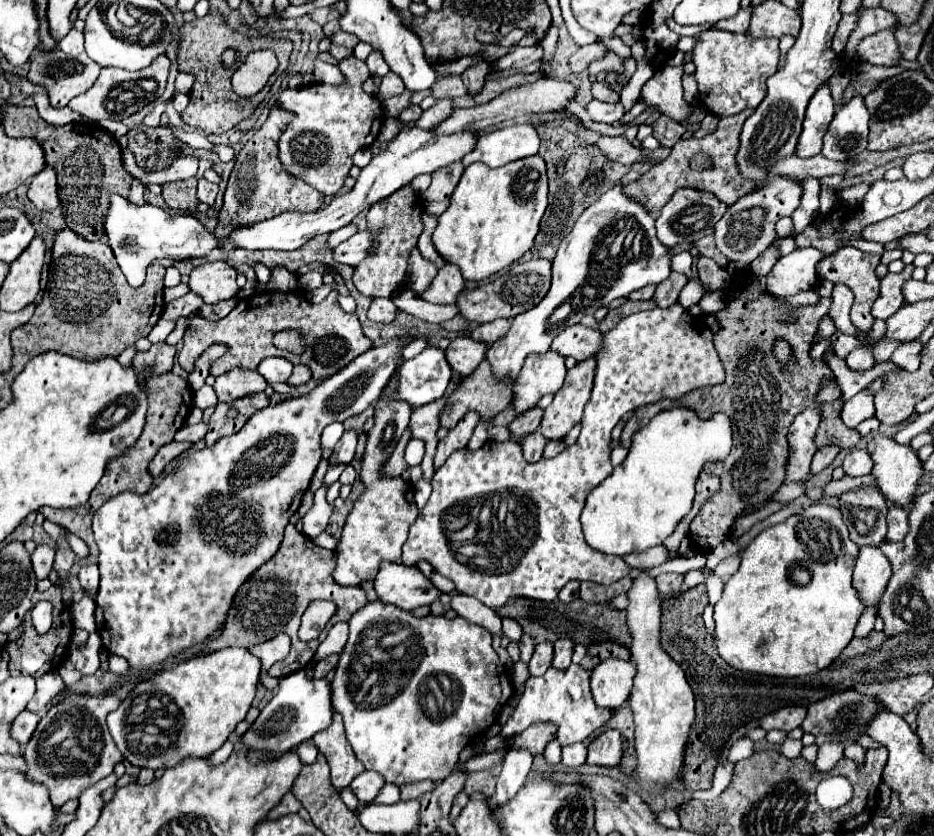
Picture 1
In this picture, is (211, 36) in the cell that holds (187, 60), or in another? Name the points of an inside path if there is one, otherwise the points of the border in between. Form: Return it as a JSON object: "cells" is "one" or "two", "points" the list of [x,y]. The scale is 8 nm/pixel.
{"cells":"one","points":[[197,46]]}

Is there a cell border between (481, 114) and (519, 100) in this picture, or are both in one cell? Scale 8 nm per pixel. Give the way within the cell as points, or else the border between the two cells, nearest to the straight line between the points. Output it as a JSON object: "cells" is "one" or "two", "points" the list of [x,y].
{"cells":"one","points":[[500,105]]}

